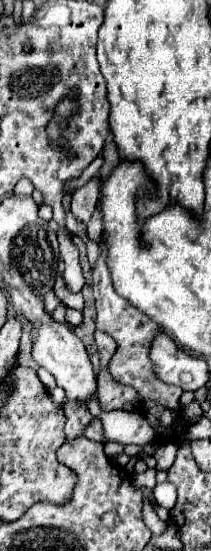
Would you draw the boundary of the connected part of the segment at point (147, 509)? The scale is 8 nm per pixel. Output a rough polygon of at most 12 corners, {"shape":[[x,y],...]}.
{"shape":[[148,504],[144,506],[144,520],[152,534],[162,534],[166,524]]}

